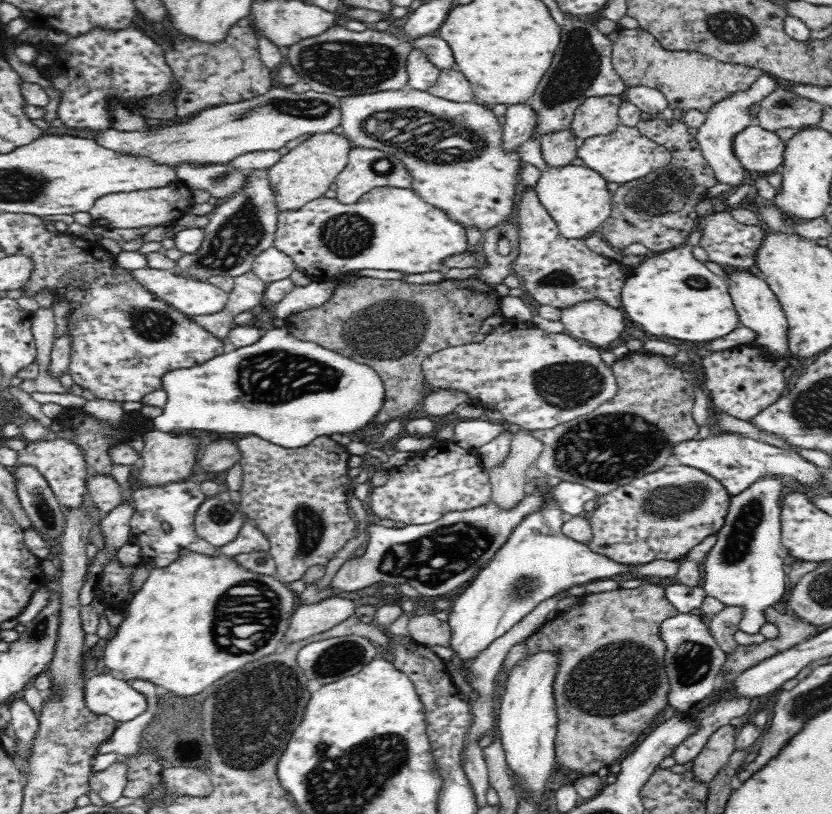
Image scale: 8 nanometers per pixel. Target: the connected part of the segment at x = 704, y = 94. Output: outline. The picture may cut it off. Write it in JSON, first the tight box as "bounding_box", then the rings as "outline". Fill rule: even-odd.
{"bounding_box":[607,25,765,114],"outline":[[[618,25],[607,37],[612,41],[611,61],[614,70],[628,87],[658,89],[666,97],[669,108],[679,108],[684,113],[698,110],[706,114],[712,106],[728,96],[748,90],[765,73],[760,68],[725,63],[699,52],[670,51],[653,34],[640,28],[625,29]]]}

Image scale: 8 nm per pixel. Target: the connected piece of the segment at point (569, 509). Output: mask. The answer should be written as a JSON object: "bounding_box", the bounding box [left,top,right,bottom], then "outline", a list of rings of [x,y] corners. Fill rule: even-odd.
{"bounding_box":[549,481,598,516],"outline":[[[561,481],[553,486],[549,492],[551,492],[551,498],[555,500],[559,509],[566,514],[572,514],[572,516],[580,514],[588,500],[596,501],[598,497],[595,490],[572,481]]]}

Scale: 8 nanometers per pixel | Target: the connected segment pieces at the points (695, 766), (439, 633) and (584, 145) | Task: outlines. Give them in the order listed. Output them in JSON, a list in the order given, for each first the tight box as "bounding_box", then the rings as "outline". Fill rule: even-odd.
[{"bounding_box":[688,724,738,784],"outline":[[[730,724],[721,726],[712,733],[700,754],[688,765],[695,780],[709,784],[735,751],[734,744],[737,734],[738,728],[736,731],[735,727]]]},{"bounding_box":[408,615,452,647],"outline":[[[415,615],[410,618],[408,629],[414,641],[426,646],[440,645],[449,647],[452,634],[450,625],[440,621],[435,615]]]},{"bounding_box":[577,125,670,185],"outline":[[[620,125],[615,132],[604,136],[592,136],[583,140],[577,150],[577,156],[582,158],[583,164],[602,175],[609,183],[619,185],[633,181],[657,168],[662,168],[670,162],[670,151],[650,137],[644,136],[635,127]]]}]

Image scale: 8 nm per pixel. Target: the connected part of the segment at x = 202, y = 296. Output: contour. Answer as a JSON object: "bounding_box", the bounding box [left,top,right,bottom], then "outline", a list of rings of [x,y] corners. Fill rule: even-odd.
{"bounding_box":[132,266,229,316],"outline":[[[147,266],[132,270],[132,275],[153,295],[160,297],[163,301],[168,302],[168,305],[172,305],[178,311],[182,311],[182,313],[189,316],[204,316],[220,312],[228,302],[229,294],[218,288],[218,286],[208,283],[208,281],[184,277],[174,273],[174,271]]]}

